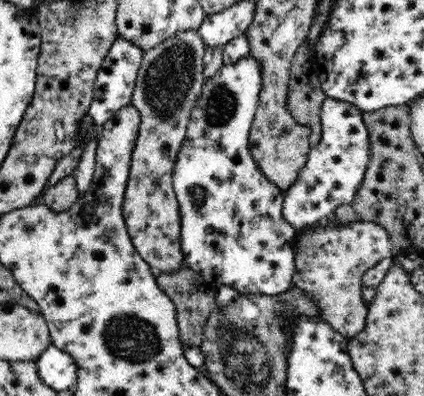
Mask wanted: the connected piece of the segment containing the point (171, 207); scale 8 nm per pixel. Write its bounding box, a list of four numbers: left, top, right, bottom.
[122,30,206,274]

